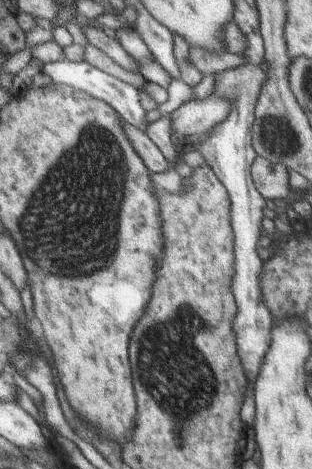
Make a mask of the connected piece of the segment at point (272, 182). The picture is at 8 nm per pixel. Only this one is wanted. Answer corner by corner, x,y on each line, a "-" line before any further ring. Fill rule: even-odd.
259,156
255,158
250,175
253,177
255,189
264,199
288,199
290,187
285,168
272,166
267,160

